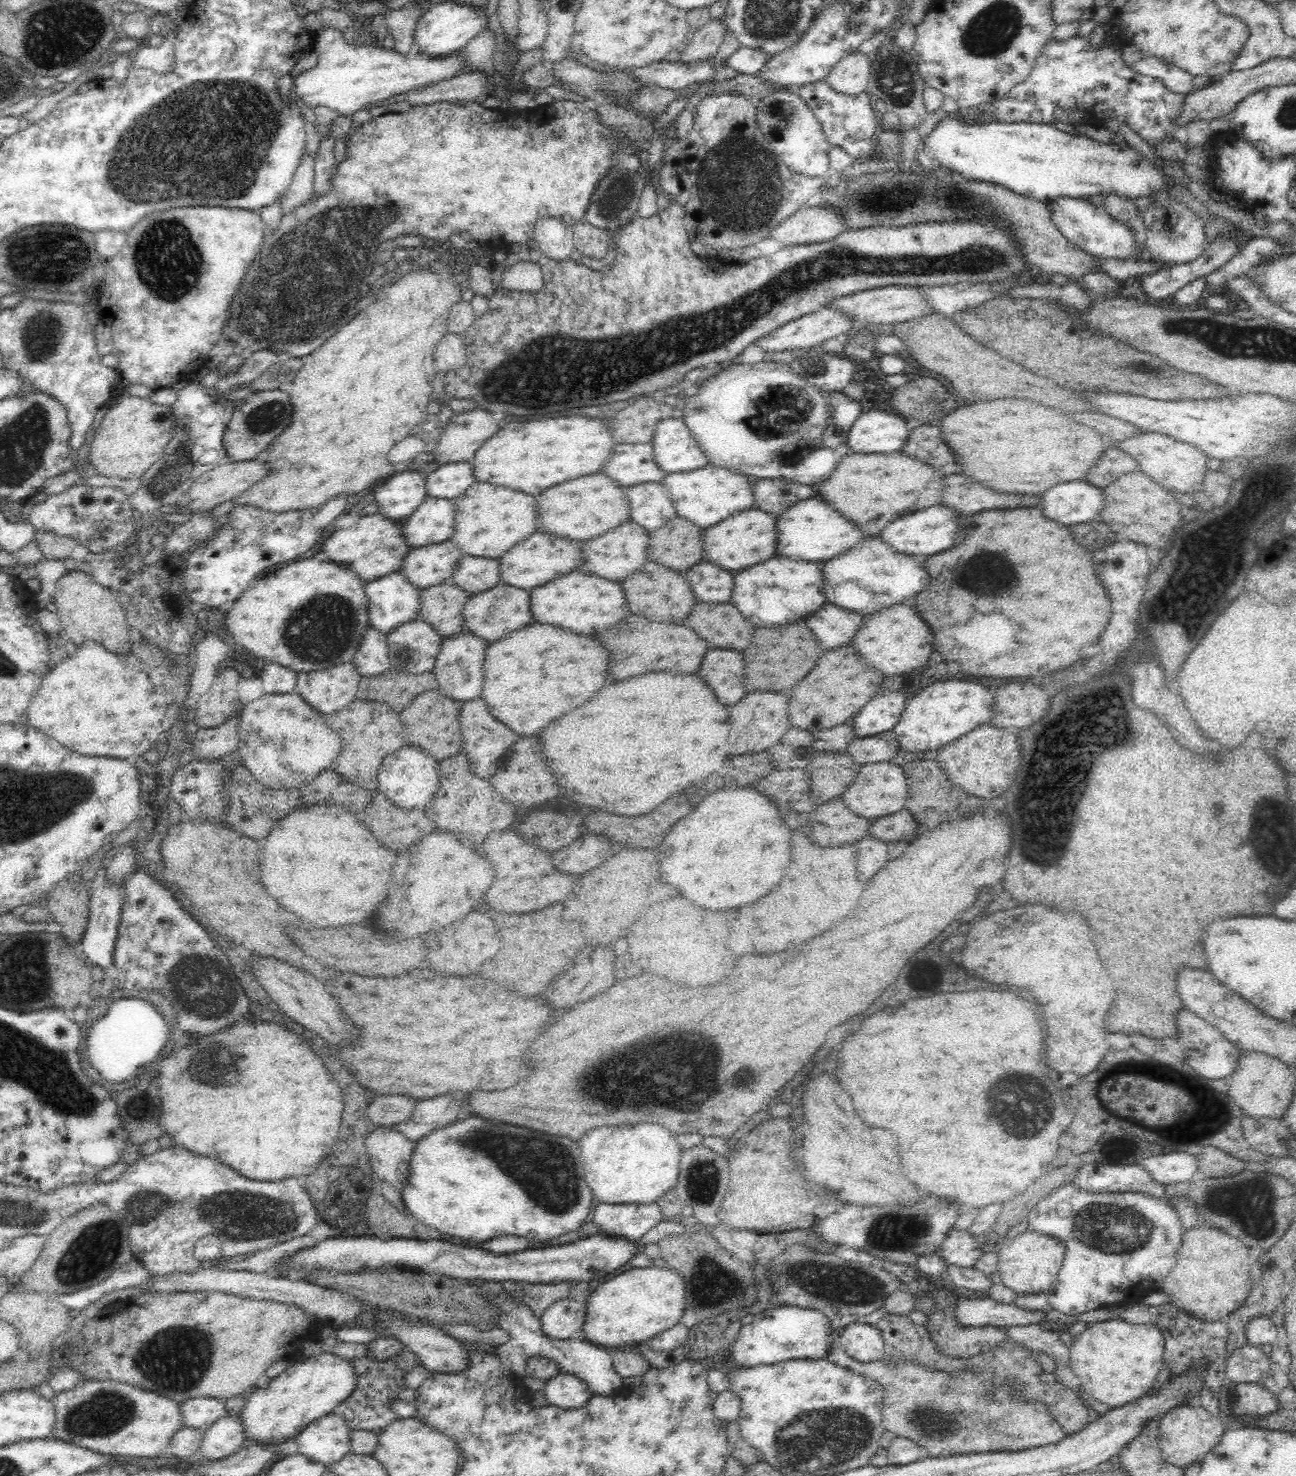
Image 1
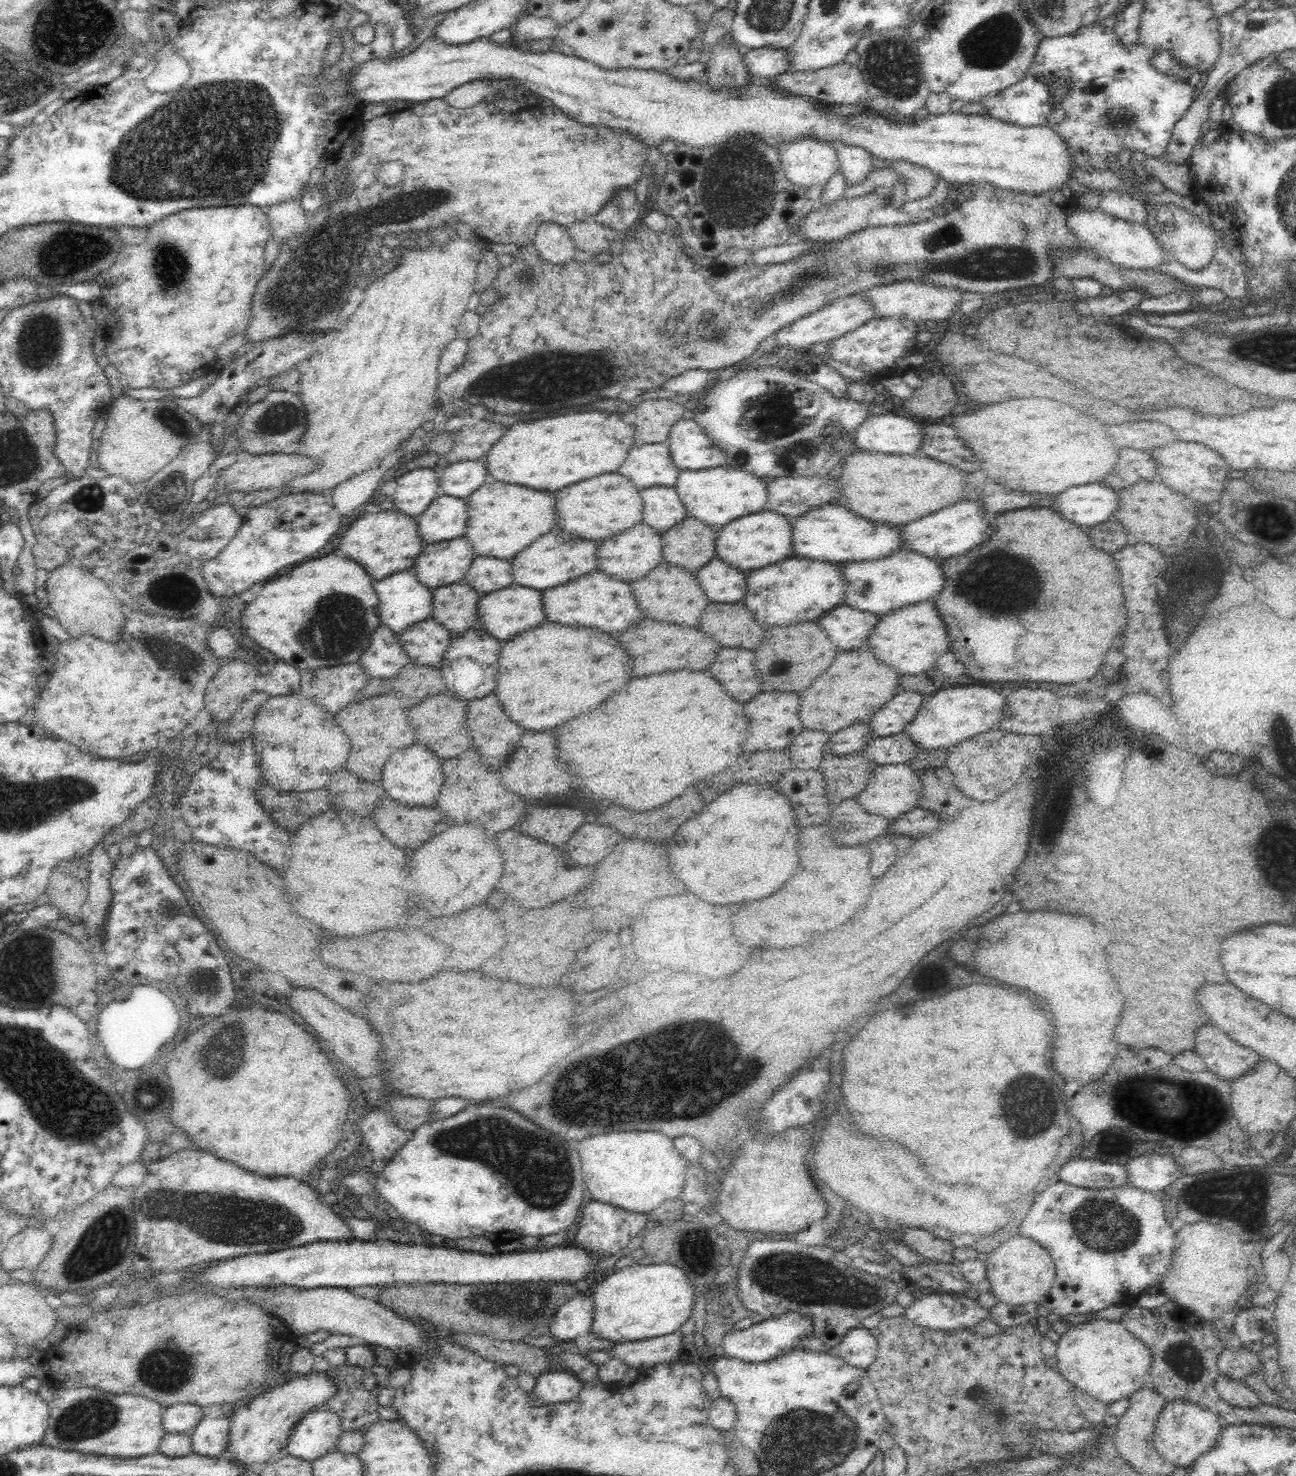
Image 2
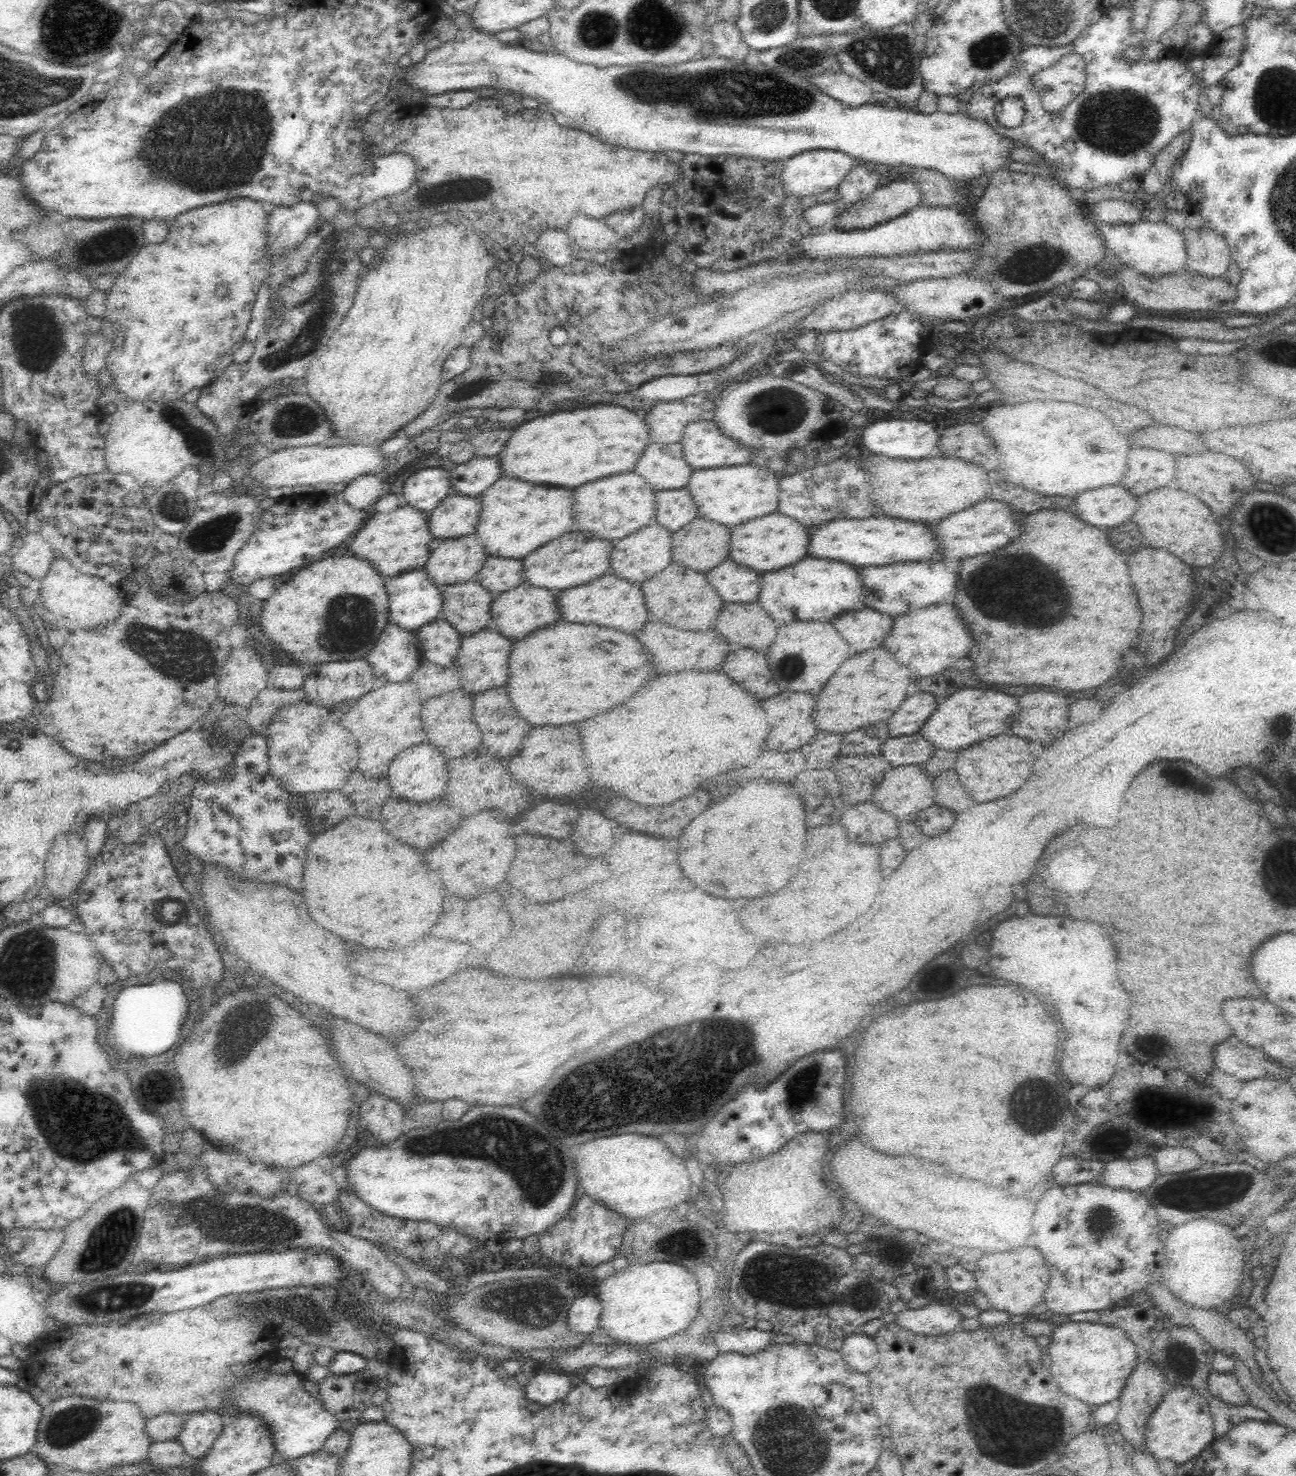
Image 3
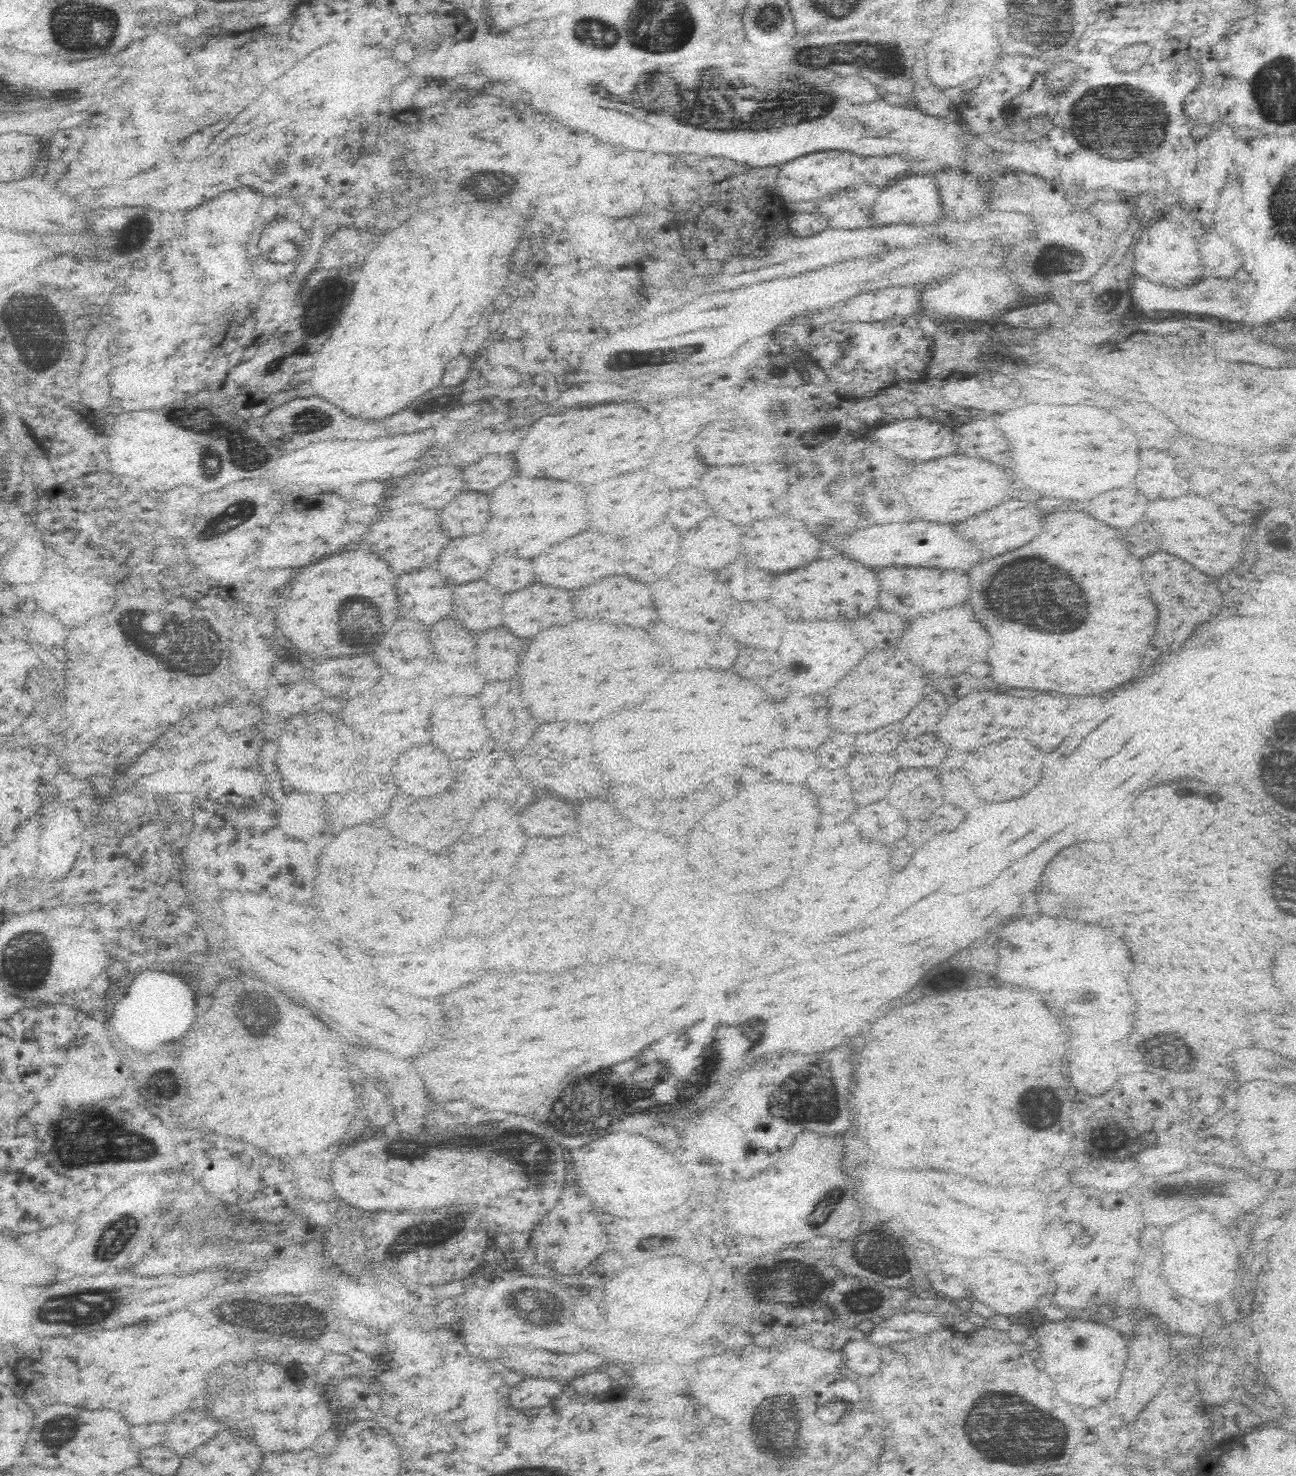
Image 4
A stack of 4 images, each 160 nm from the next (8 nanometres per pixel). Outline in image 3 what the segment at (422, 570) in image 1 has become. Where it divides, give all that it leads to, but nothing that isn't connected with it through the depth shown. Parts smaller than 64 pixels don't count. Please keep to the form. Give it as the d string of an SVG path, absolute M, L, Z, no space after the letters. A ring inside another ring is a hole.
M475 534L434 544L425 571L436 584L445 587L475 580L488 552Z

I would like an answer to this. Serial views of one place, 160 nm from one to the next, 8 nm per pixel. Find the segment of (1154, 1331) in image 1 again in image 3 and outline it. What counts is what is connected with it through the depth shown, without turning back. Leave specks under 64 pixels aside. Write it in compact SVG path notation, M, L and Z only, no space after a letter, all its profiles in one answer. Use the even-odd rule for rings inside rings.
M1057 1320L1047 1334L1045 1357L1061 1393L1092 1408L1118 1399L1137 1364L1134 1343L1121 1328L1102 1323Z

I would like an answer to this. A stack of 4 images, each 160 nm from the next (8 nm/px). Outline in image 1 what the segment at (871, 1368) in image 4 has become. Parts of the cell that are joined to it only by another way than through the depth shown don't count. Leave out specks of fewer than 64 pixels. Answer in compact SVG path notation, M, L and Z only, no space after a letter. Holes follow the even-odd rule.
M864 1321L845 1326L836 1342L850 1358L860 1364L880 1360L884 1352L884 1339L880 1331Z

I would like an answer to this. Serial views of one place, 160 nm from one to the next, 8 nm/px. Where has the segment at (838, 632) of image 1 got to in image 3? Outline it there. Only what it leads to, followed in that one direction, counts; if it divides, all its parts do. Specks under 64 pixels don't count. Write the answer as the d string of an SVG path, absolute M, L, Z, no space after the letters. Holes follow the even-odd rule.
M865 607L862 610L852 610L832 622L834 628L838 628L838 632L842 634L842 638L858 652L878 648L892 628L890 618L894 617L872 610Z

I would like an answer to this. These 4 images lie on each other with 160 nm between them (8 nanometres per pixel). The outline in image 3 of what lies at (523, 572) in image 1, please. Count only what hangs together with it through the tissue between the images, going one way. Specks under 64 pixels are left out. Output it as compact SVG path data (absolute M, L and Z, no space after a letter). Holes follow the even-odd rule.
M570 532L524 558L526 582L548 590L566 590L588 584L590 580L602 576L610 568L610 552L612 552L610 542L592 538L590 534L584 532Z

